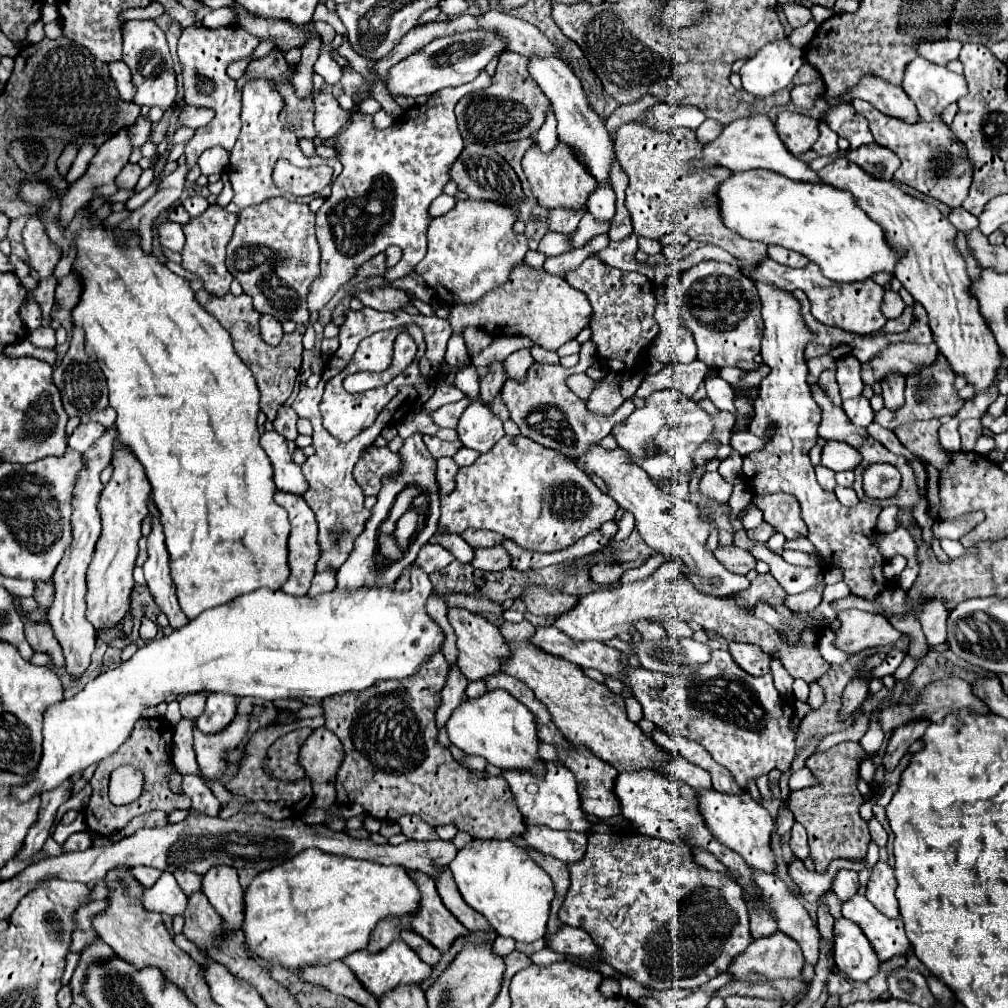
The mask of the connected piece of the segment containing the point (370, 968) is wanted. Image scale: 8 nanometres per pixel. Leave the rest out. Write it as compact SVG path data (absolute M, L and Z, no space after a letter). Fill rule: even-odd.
M396 939L394 943L390 943L386 949L370 953L368 949L360 949L354 951L350 955L344 957L344 963L354 971L354 975L358 977L358 981L374 995L384 995L384 991L400 985L400 983L416 983L420 985L428 975L430 975L430 965L424 963L416 951L412 951L402 939Z

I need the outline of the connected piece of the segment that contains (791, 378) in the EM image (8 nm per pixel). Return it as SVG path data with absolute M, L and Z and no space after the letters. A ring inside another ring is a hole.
M756 281L756 287L762 299L764 319L762 359L770 367L770 373L760 383L760 397L754 403L754 419L750 423L750 431L756 437L766 439L766 445L762 451L754 451L744 457L744 481L754 495L770 495L780 491L794 495L800 503L802 521L808 527L810 541L822 559L822 569L842 567L844 581L850 587L852 595L874 599L876 593L884 591L884 587L890 585L882 573L884 559L876 549L878 531L874 525L882 509L870 503L858 503L850 509L842 507L834 493L824 491L818 485L808 455L816 445L822 419L822 411L816 405L806 381L808 367L804 359L804 349L810 341L816 339L816 333L804 323L800 301L790 291L772 287L766 281Z

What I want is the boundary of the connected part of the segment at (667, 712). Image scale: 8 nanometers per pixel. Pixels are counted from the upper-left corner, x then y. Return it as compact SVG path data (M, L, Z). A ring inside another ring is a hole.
M538 627L532 639L542 651L560 655L582 669L596 669L606 677L614 677L628 687L642 705L644 717L670 735L684 735L700 743L720 765L724 765L736 783L748 789L748 783L760 775L780 769L788 773L794 759L798 731L794 725L794 709L782 699L772 683L772 675L754 677L730 657L728 651L712 651L712 661L698 665L690 675L664 675L644 667L622 663L622 653L602 641L576 641L556 627Z

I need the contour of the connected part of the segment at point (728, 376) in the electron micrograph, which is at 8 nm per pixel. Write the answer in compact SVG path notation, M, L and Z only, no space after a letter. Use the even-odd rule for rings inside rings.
M724 367L724 369L720 369L720 377L726 379L732 387L738 387L740 381L742 381L742 375L748 375L748 373L750 371L742 371L738 367Z

